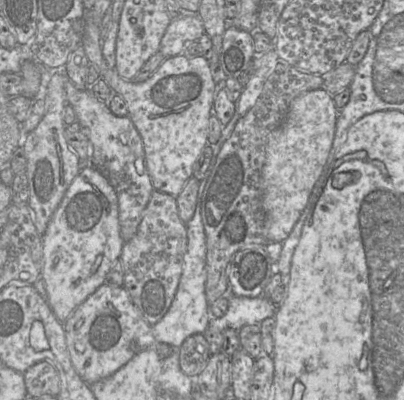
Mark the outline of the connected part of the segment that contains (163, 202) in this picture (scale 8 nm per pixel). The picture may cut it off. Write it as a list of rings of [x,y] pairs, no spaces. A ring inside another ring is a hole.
[[[154,189],[136,234],[124,243],[120,256],[124,271],[123,287],[150,325],[155,325],[166,314],[173,301],[186,250],[186,224],[179,217],[176,197]]]

